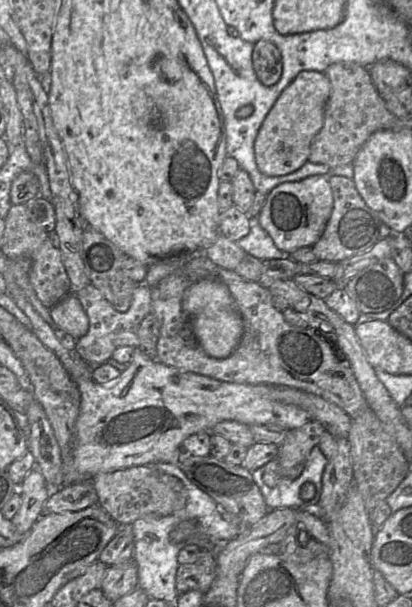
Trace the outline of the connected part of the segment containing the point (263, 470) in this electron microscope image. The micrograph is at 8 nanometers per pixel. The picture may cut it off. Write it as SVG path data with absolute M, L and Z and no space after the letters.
M316 445L308 456L303 472L296 479L290 479L280 475L279 461L277 458L274 458L251 473L269 509L296 508L316 511L322 491L322 477L327 463L327 458L322 453L319 446Z

